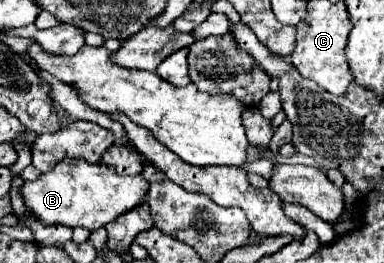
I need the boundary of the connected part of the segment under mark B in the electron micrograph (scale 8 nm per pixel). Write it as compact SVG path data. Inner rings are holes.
M63 160L51 172L41 174L39 180L25 182L21 188L27 212L35 214L43 224L65 224L97 230L113 222L119 214L125 214L139 204L149 190L149 182L143 174L121 176L107 164L89 164L85 160Z

